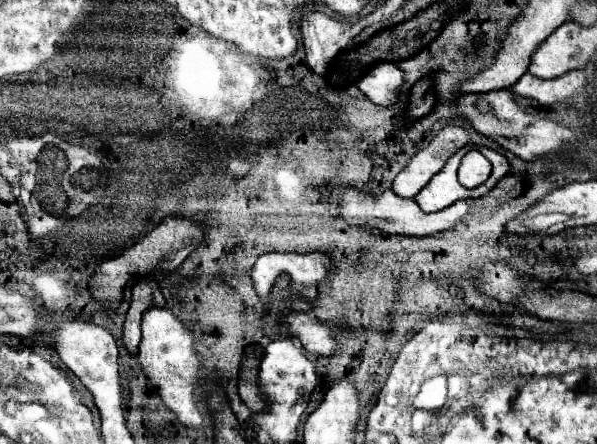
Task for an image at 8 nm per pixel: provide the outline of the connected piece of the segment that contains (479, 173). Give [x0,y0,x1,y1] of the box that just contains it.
[461,154,491,188]

